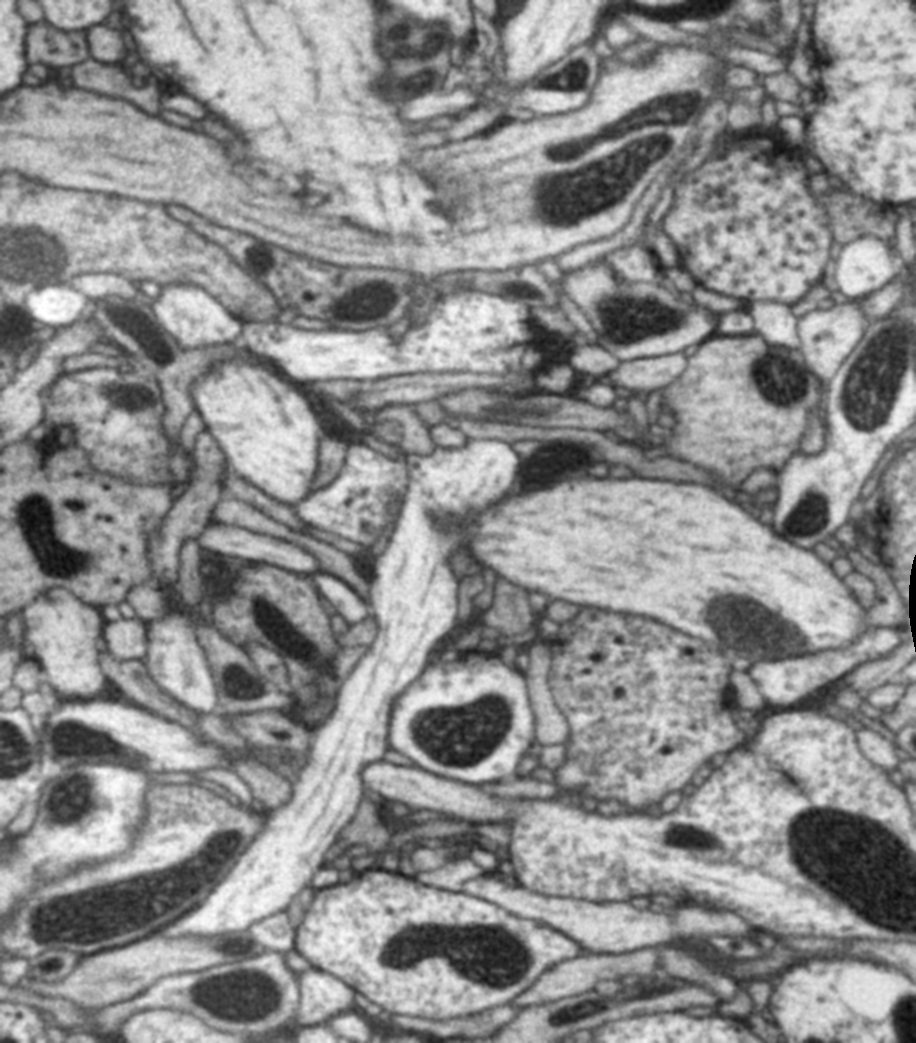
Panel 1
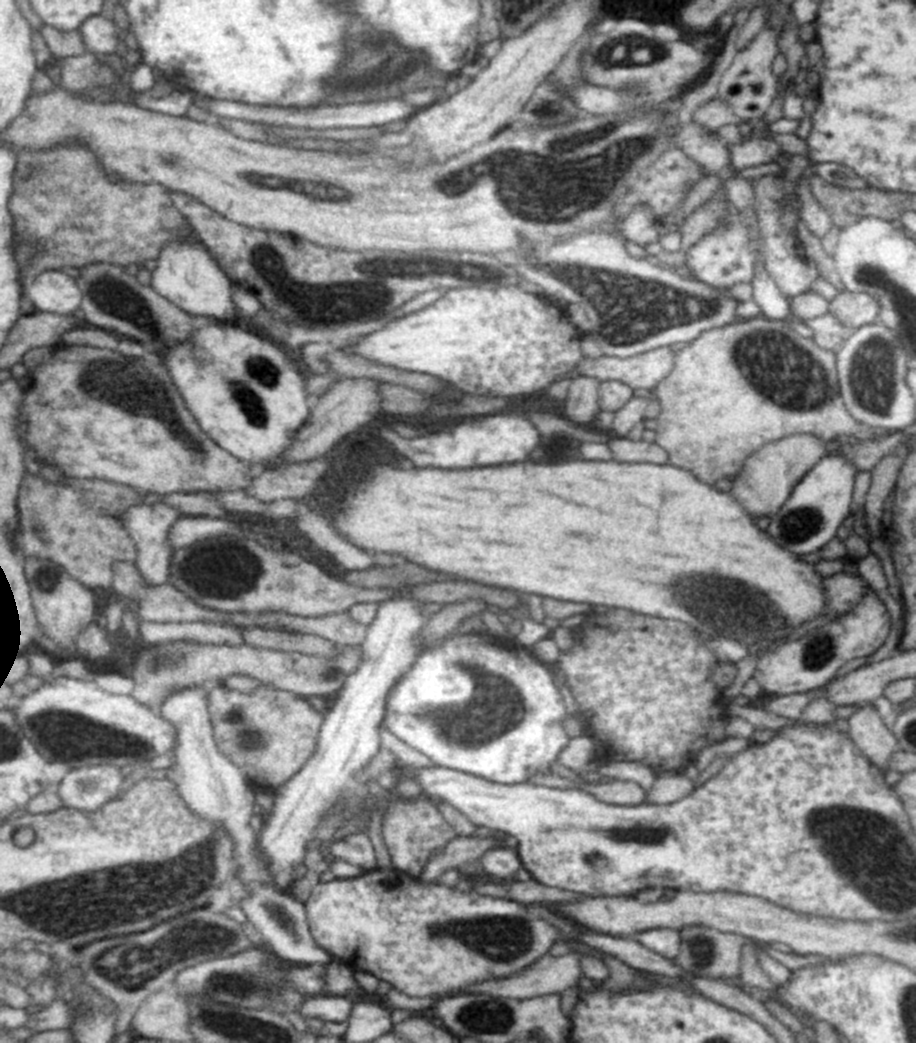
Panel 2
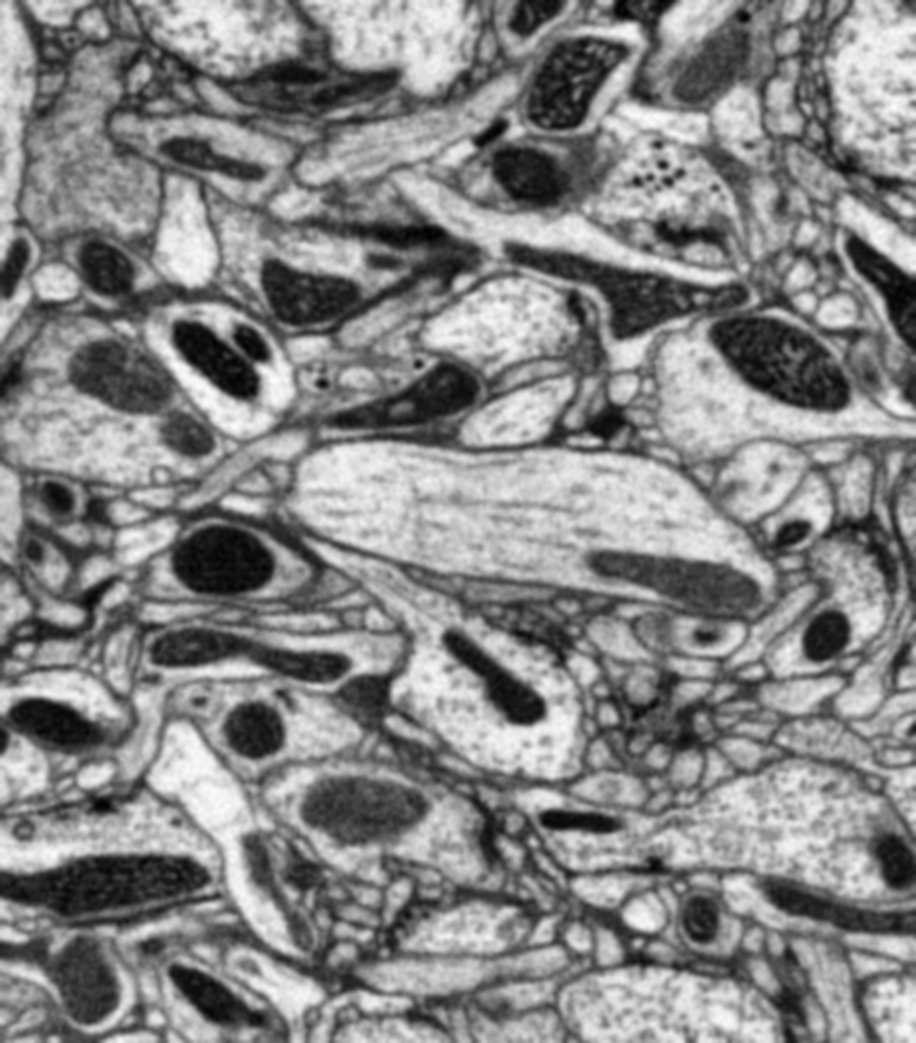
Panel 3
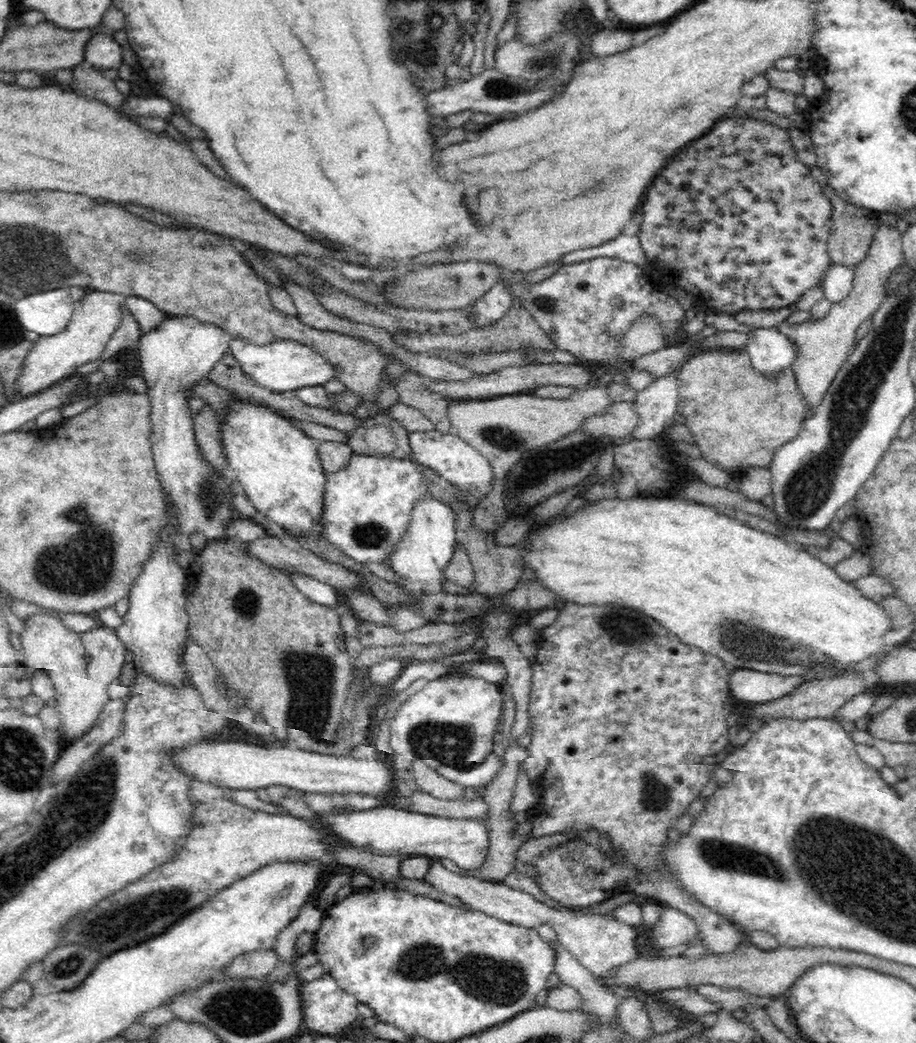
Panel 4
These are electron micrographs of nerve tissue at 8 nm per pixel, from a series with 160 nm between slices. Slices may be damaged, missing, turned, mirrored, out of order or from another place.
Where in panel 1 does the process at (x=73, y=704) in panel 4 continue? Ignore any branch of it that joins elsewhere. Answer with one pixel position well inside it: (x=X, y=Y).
(x=66, y=635)

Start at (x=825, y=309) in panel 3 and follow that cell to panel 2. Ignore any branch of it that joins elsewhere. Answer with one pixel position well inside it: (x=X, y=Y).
(x=853, y=310)

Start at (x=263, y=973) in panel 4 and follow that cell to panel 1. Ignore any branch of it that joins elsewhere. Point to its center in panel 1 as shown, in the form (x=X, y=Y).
(x=117, y=975)

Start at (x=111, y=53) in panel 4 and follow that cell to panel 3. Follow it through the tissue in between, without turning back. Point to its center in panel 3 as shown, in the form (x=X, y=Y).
(x=93, y=23)

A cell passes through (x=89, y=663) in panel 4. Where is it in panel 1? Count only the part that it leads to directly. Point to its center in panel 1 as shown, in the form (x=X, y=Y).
(x=126, y=640)

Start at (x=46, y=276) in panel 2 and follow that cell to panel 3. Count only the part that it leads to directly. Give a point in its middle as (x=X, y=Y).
(x=56, y=284)

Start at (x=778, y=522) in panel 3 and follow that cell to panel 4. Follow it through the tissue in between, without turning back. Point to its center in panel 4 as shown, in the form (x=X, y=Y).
(x=836, y=451)

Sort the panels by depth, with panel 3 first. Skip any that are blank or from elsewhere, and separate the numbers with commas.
3, 2, 1, 4

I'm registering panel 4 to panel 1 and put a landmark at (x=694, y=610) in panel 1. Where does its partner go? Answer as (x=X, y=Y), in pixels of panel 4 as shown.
(x=684, y=609)

